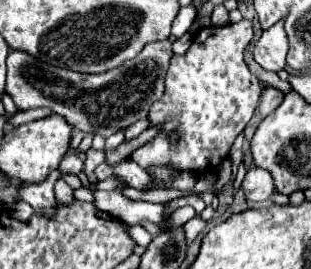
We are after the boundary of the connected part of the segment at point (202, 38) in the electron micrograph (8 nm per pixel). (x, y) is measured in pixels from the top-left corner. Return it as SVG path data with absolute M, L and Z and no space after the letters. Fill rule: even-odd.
M249 20L227 24L223 28L205 26L193 38L187 54L173 54L167 70L165 94L151 104L147 114L149 128L159 126L161 130L153 140L131 154L133 162L143 170L165 166L175 172L197 174L219 168L259 104L259 80L249 72L243 60L243 50L251 40L253 28ZM173 134L177 136L175 140L171 140Z

